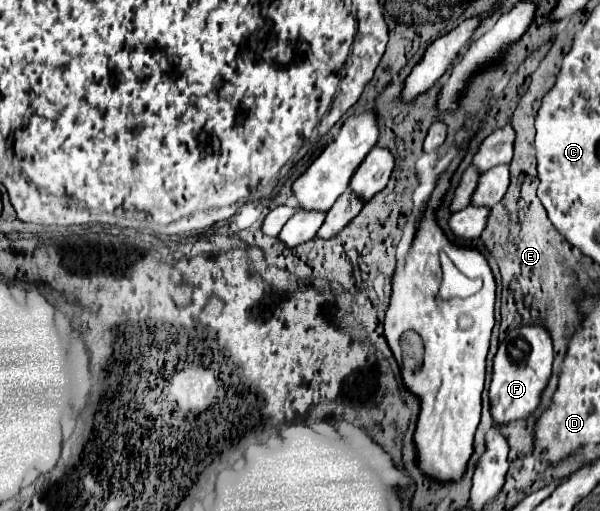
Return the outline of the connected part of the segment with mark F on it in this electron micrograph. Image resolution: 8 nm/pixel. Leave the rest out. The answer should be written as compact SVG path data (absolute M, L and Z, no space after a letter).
M520 326L512 330L494 356L494 376L490 386L490 414L494 426L512 420L526 420L542 400L552 374L552 340L542 326Z

